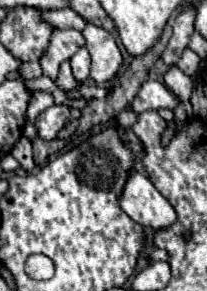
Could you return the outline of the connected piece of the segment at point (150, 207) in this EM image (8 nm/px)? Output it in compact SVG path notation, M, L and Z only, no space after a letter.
M136 170L130 174L130 182L126 182L126 190L122 192L122 210L140 226L152 230L164 230L176 222L176 210L172 204Z

